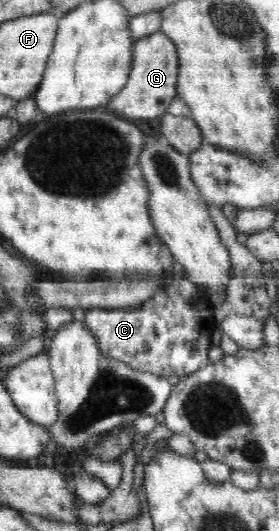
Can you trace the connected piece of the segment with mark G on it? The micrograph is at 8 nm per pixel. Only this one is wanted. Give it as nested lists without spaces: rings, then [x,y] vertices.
[[[157,31],[136,40],[132,55],[131,70],[126,86],[107,104],[109,112],[117,114],[117,118],[127,118],[127,120],[160,119],[167,114],[167,108],[177,96],[179,59],[176,56],[175,45],[165,33]]]

